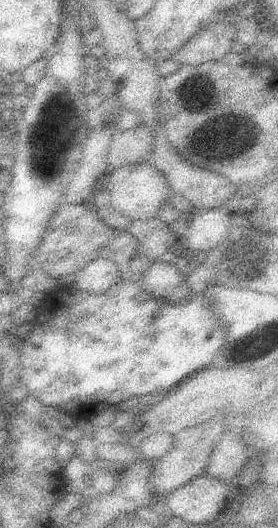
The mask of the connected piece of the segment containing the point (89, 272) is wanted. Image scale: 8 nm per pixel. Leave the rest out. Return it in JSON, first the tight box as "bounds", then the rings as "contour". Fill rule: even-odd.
{"bounds":[75,258,122,294],"contour":[[[97,258],[79,272],[79,276],[75,280],[75,288],[83,290],[83,292],[103,294],[111,286],[119,284],[122,276],[119,274],[119,270],[117,264],[111,262],[109,258]]]}

